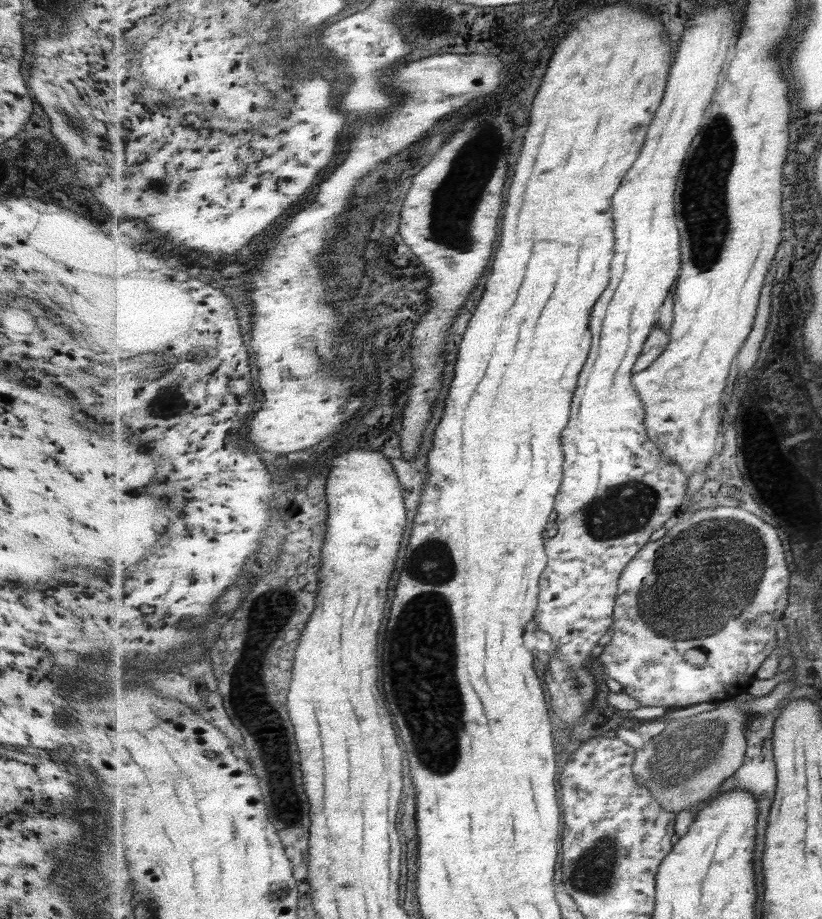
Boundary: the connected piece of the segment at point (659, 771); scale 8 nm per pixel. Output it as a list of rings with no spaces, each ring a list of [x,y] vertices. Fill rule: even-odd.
[[[721,701],[710,711],[668,722],[661,733],[646,739],[645,746],[636,753],[634,770],[642,777],[641,785],[649,787],[667,810],[676,813],[687,810],[697,802],[708,802],[721,784],[733,776],[745,762],[747,750],[745,731],[749,724],[749,716],[751,713],[741,708],[739,702]]]

